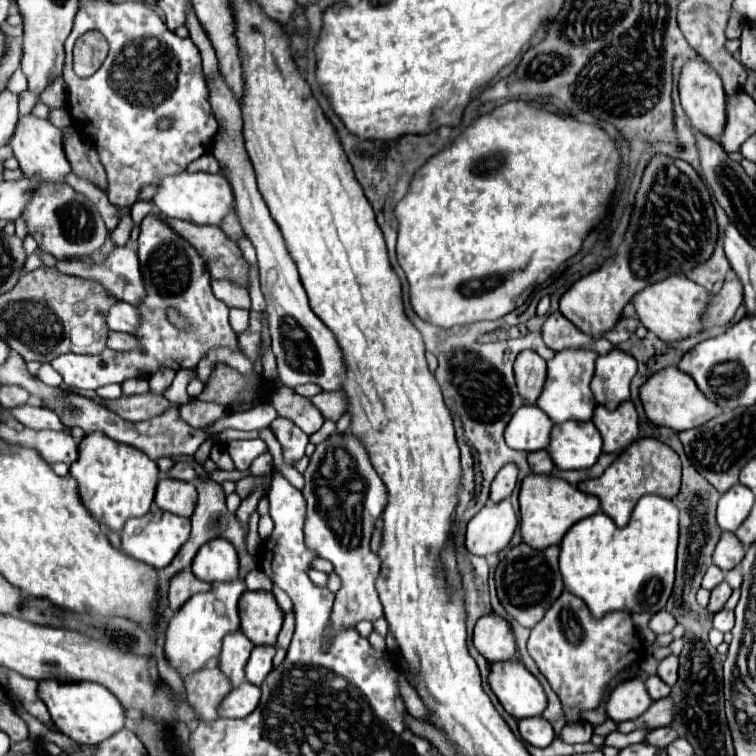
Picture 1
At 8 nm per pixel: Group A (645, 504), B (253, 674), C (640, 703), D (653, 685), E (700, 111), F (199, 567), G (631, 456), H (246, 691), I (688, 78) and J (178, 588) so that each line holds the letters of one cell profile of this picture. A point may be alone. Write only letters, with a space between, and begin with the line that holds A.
A
B
C
D
E I
F
G
H
J

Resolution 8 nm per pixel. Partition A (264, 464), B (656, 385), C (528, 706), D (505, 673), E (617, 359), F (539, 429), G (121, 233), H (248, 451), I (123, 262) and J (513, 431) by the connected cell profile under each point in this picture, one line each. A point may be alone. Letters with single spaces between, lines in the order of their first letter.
A
B
C D
E
F J
G
H
I

